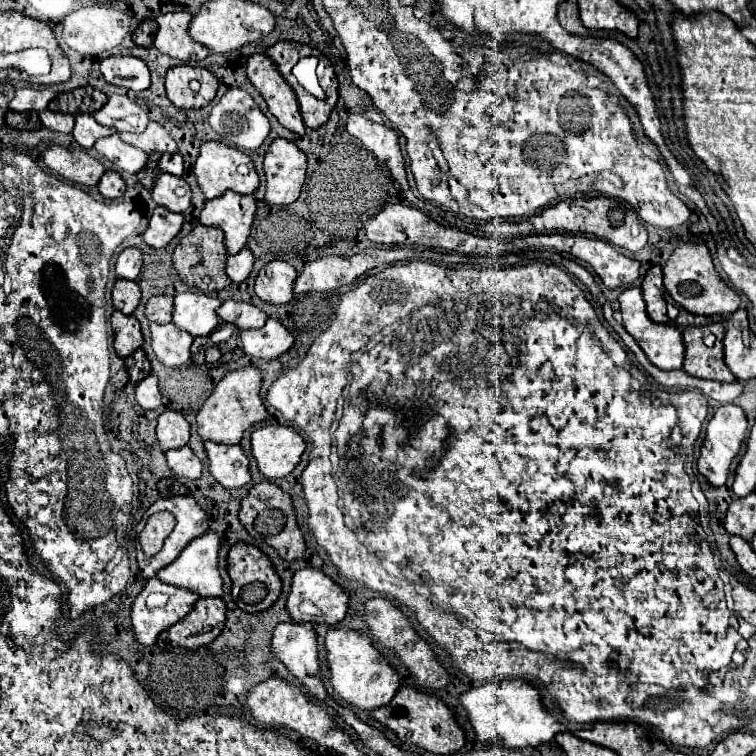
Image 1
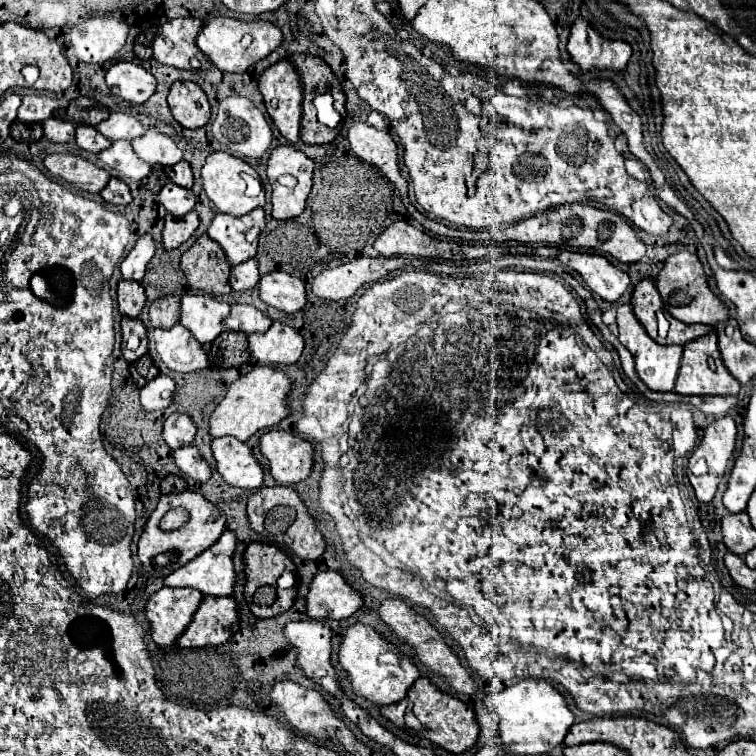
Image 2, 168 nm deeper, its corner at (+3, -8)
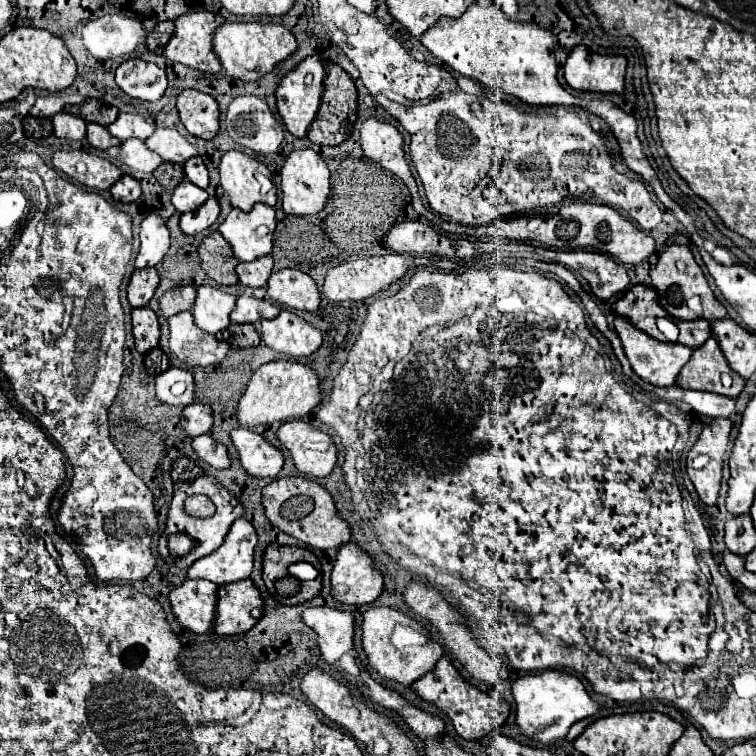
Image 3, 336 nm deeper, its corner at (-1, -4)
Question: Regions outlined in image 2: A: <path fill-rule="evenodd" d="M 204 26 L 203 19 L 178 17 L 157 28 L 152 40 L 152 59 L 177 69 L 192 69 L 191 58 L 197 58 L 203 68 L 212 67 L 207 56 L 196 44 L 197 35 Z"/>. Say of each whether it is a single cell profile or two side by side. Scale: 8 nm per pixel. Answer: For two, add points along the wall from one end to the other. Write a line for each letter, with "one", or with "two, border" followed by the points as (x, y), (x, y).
A: one

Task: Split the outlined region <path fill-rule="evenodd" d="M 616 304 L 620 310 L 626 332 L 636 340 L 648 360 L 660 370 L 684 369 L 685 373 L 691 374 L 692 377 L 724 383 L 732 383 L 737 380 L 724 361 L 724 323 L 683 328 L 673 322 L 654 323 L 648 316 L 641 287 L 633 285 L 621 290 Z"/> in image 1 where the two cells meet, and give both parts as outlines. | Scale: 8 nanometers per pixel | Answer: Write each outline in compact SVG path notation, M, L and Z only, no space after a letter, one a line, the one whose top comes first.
M629 286L621 290L616 301L622 316L622 323L626 332L636 340L638 346L644 351L648 360L660 370L683 369L685 346L683 340L683 329L675 323L659 323L650 319L647 313L646 301L641 287Z
M724 323L708 324L707 326L688 326L682 329L686 348L683 363L685 373L691 374L692 377L717 380L717 382L724 383L732 383L737 380L724 361Z

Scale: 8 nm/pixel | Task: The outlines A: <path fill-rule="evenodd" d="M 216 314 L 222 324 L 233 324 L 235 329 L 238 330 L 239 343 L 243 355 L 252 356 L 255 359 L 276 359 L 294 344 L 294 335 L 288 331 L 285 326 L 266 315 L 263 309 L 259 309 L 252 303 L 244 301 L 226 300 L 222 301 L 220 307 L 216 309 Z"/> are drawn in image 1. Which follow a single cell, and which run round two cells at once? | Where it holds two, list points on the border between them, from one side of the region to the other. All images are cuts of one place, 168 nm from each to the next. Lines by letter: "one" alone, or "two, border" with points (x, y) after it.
A: two, border (269, 317), (260, 327), (238, 331)

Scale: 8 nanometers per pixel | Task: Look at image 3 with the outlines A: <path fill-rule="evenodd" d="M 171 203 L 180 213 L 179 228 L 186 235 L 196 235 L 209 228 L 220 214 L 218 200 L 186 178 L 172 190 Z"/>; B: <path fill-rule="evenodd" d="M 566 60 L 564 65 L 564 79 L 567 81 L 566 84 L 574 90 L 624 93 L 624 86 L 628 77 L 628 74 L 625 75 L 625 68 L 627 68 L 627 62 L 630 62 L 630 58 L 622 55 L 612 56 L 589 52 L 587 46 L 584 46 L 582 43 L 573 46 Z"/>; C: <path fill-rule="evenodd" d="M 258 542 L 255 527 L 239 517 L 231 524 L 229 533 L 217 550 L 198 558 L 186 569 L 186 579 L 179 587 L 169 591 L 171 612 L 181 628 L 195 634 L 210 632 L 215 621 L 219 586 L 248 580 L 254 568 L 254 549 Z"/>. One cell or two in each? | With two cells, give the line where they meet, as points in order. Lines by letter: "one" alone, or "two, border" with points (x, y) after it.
A: two, border (209, 196), (193, 211), (180, 214)
B: one
C: two, border (186, 579), (208, 579), (217, 587)

